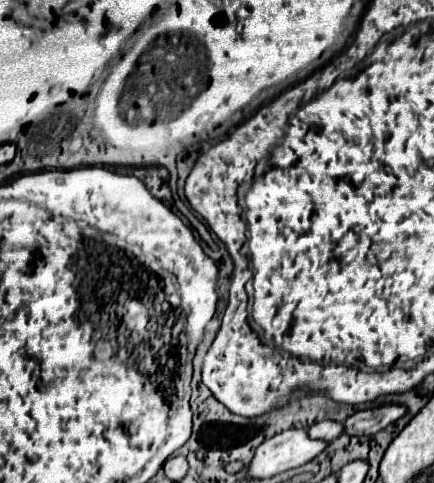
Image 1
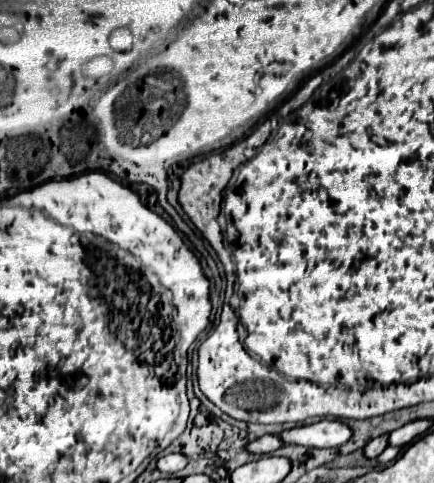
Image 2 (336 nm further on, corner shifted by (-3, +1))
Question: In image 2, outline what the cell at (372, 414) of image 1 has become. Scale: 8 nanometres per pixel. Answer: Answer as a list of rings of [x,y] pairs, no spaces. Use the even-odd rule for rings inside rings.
[[[322,419],[314,425],[302,425],[280,433],[284,445],[306,447],[340,447],[350,441],[352,429],[338,419]]]

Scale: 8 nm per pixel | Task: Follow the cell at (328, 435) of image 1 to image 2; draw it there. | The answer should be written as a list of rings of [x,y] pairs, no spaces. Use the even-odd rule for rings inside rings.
[[[264,435],[264,437],[256,439],[256,441],[252,441],[248,445],[248,451],[252,451],[252,453],[272,453],[272,451],[276,451],[280,447],[284,447],[284,441],[280,441],[278,435]]]

